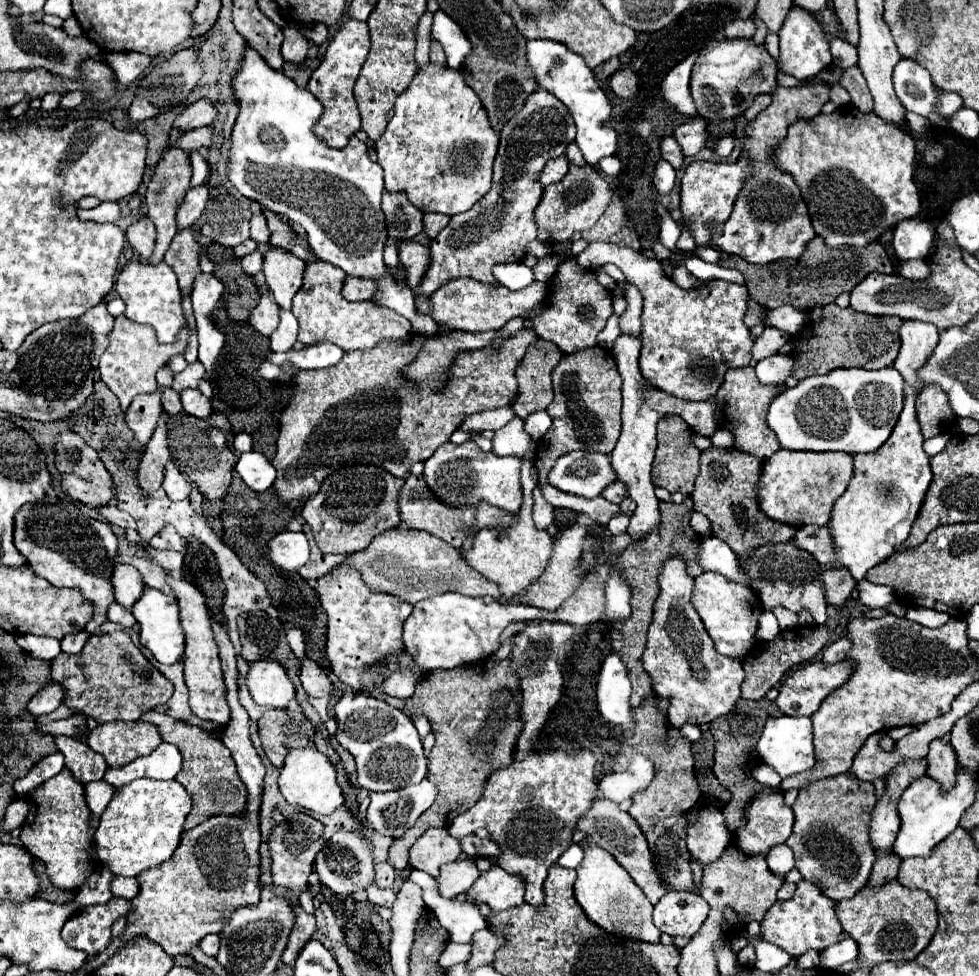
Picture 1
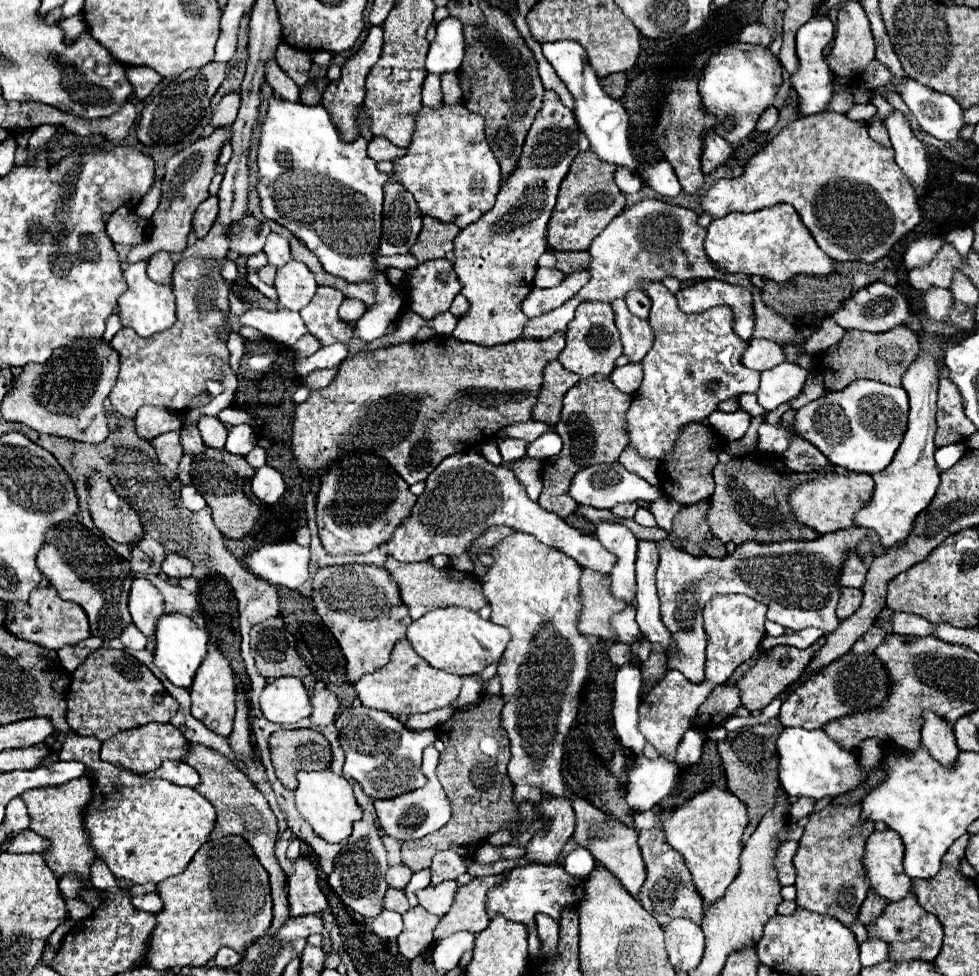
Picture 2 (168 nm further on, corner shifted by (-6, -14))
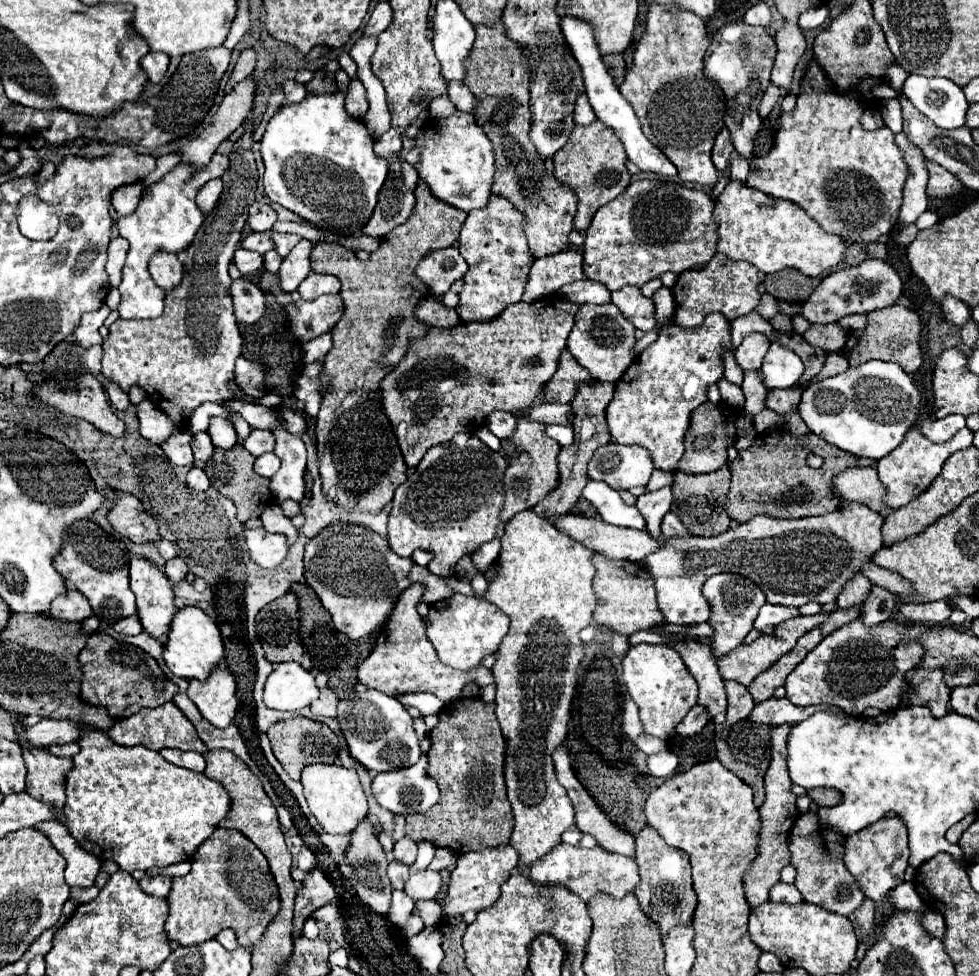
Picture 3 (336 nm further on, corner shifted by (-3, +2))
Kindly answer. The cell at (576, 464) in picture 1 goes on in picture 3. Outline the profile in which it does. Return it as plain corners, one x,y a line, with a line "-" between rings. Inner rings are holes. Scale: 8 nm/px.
609,442
591,456
587,476
591,480
607,482
615,490
629,490
633,486
647,486
653,468
645,448

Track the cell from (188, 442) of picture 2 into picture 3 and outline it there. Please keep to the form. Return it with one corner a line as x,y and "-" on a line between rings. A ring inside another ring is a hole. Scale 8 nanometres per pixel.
195,432
191,448
193,448
195,460
199,464
205,464
213,456
213,444
211,444
211,438
209,438
207,432

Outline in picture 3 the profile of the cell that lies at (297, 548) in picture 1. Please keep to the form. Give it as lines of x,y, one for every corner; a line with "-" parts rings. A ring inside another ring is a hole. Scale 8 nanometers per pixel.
245,528
243,538
251,560
261,568
275,568
289,554
287,536
283,534
271,534
265,528
255,528
255,530

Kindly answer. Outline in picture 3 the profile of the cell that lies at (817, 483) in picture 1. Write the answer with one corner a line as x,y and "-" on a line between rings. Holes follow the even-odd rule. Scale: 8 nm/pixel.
847,468
833,478
831,492
839,496
841,502
865,504
875,512
883,510
885,488
877,476
875,468

